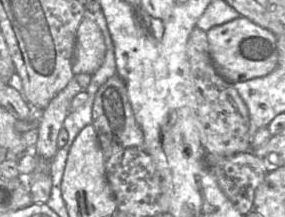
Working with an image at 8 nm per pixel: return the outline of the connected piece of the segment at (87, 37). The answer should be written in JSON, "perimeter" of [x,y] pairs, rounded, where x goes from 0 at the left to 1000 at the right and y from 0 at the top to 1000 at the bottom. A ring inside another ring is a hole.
{"perimeter":[[[295,78],[267,152],[267,198],[253,276],[263,346],[330,341],[354,304],[372,249],[365,166],[340,111]]]}

